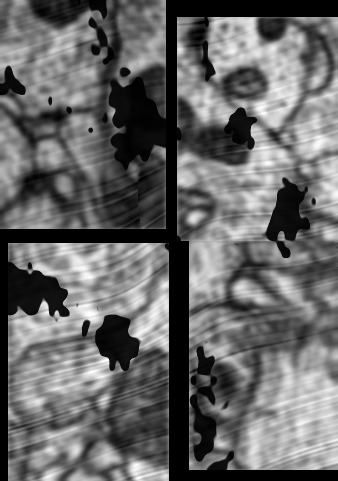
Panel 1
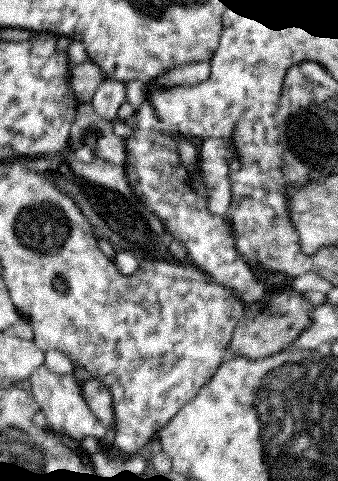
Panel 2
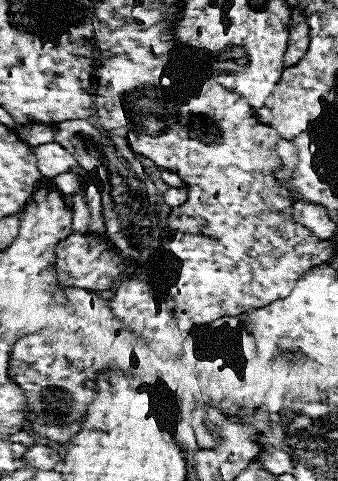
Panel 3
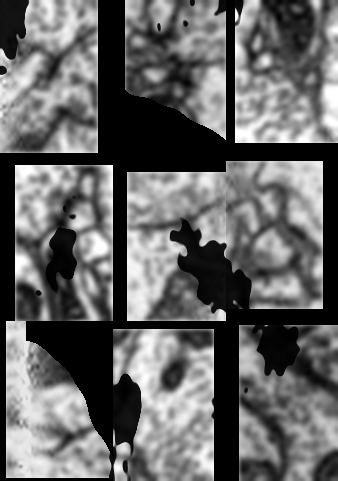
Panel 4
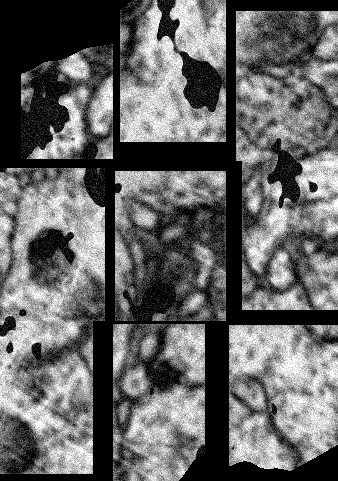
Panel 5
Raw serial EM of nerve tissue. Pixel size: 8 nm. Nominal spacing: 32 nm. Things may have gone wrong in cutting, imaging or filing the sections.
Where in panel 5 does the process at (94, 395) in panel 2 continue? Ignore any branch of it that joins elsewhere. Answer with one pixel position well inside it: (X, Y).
(103, 102)

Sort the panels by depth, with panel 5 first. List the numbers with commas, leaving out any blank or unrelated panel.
5, 1, 3, 4, 2

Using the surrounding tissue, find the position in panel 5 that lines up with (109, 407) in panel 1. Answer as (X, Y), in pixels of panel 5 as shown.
(286, 64)

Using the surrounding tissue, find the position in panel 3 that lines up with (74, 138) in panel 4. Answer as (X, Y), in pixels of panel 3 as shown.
(115, 401)

